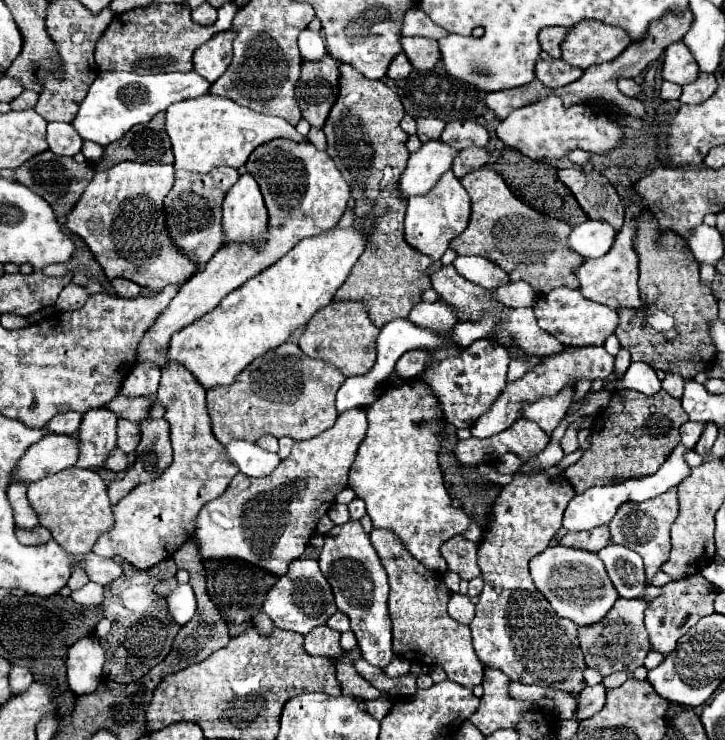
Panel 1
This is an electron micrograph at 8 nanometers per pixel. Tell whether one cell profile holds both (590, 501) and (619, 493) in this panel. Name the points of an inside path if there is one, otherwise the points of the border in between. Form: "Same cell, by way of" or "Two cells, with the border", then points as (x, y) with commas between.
Same cell, by way of (605, 495)

